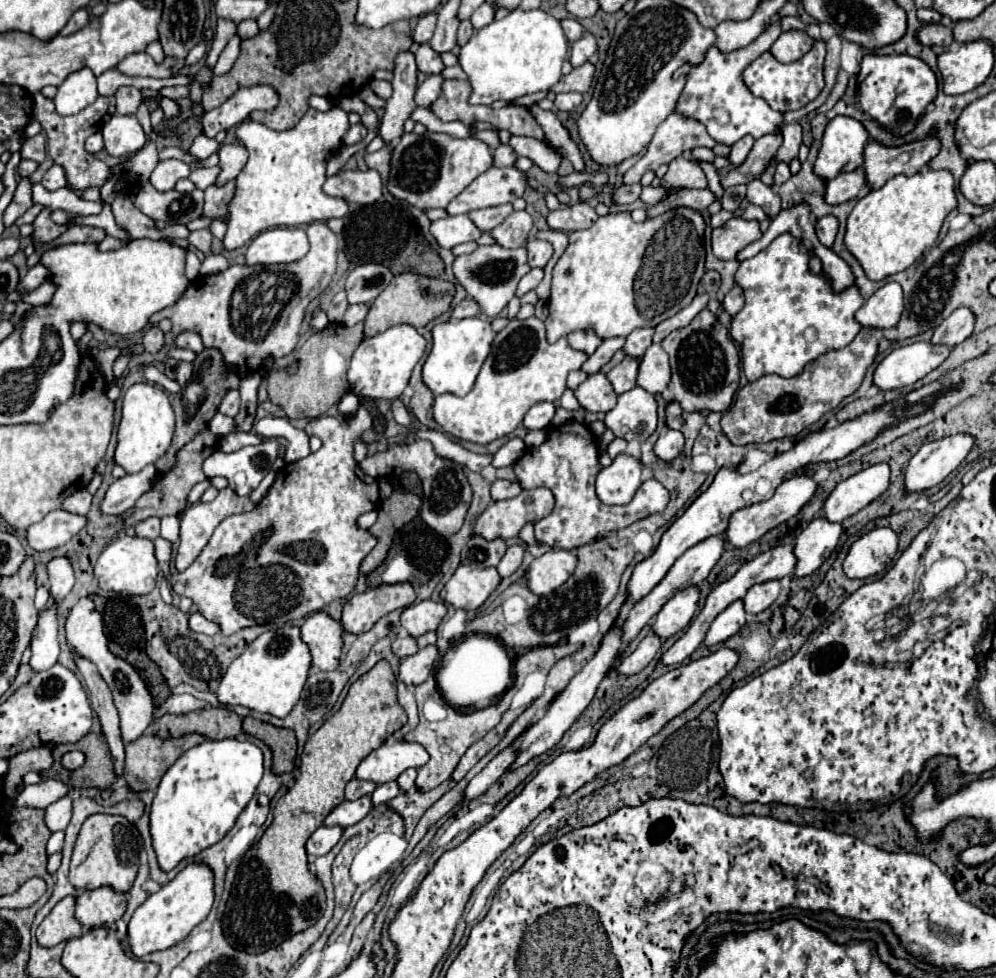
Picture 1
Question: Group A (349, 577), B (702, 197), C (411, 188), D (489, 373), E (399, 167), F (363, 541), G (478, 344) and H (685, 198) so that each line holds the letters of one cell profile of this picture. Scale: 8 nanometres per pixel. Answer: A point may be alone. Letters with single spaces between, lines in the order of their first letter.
A F
B H
C E
D
G

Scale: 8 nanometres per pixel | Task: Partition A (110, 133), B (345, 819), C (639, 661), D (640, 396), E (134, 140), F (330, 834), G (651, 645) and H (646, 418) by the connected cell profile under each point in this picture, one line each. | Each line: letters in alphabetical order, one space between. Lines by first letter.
A E
B
C G
D H
F

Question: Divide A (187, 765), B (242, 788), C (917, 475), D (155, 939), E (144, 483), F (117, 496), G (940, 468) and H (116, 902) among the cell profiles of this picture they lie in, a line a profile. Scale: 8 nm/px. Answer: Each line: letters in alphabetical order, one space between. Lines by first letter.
A B
C G
D
E F
H

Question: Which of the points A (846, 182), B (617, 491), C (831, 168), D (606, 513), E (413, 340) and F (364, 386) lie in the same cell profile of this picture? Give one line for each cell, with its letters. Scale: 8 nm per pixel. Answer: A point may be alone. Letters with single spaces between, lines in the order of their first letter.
A
B
C
D
E F

